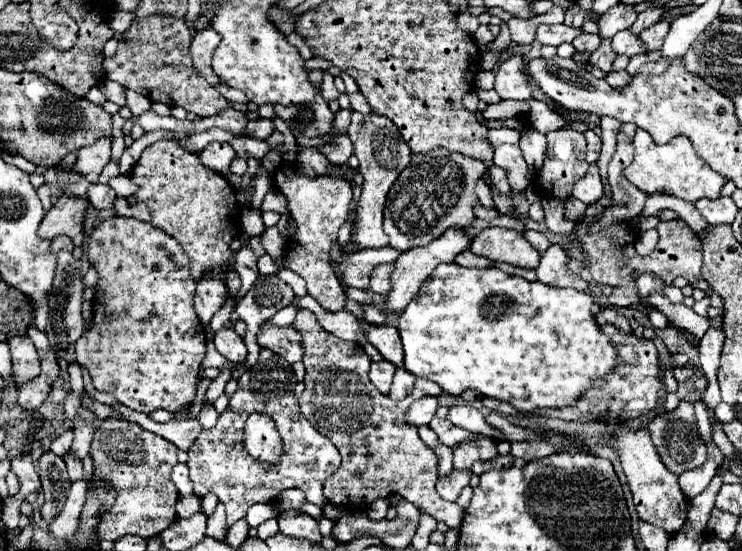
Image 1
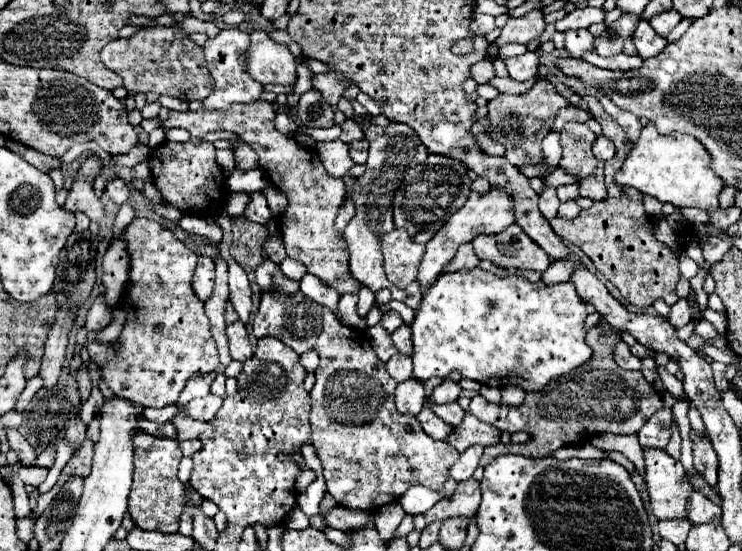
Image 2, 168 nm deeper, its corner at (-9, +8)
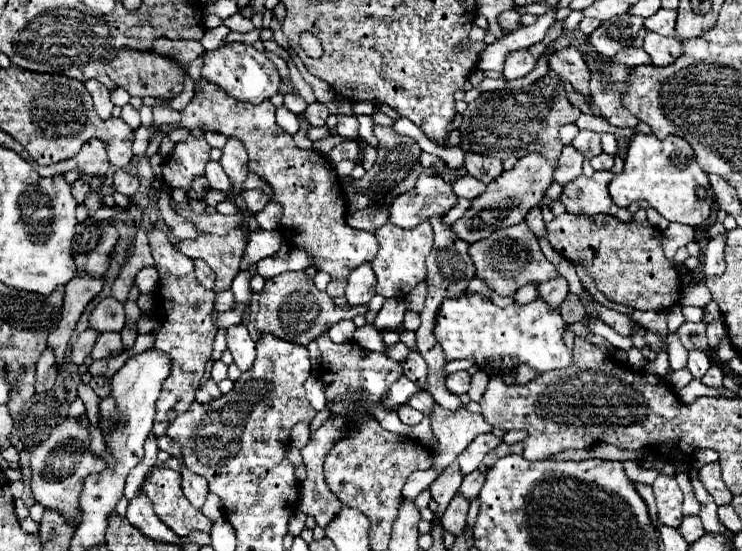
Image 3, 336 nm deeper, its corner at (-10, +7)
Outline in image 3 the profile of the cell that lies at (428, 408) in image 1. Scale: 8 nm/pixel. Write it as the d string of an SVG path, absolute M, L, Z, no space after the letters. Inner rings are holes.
M458 371L458 373L448 375L446 387L448 387L452 393L456 393L456 395L468 393L468 389L470 389L470 373L468 373L468 371Z

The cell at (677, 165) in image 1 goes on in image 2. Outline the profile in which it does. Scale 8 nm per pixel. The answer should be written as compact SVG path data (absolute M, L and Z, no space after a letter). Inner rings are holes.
M649 122L639 142L629 152L625 164L615 174L615 180L623 186L633 186L643 194L649 194L661 202L671 202L677 208L697 206L697 208L713 208L719 206L719 194L725 188L721 176L711 170L711 154L689 134L669 134L663 136Z

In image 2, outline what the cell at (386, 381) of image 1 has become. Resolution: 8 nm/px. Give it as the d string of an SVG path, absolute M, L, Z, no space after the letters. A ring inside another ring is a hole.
M403 354L391 356L391 358L387 360L385 368L387 368L389 376L391 376L395 382L405 382L405 380L409 380L409 378L411 378L411 372L413 372L413 368L411 368L411 358L409 358L409 356L403 356Z

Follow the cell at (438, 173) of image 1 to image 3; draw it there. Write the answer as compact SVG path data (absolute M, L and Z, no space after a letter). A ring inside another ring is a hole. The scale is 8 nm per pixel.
M422 175L412 191L394 199L390 207L390 223L412 229L436 213L448 213L454 203L456 195L452 193L450 183L444 183L438 175Z

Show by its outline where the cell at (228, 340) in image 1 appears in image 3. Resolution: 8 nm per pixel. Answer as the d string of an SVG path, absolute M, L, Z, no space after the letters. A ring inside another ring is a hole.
M232 325L226 329L226 337L228 337L228 349L234 357L234 363L240 367L240 371L248 371L256 357L254 341L248 329L244 325Z

